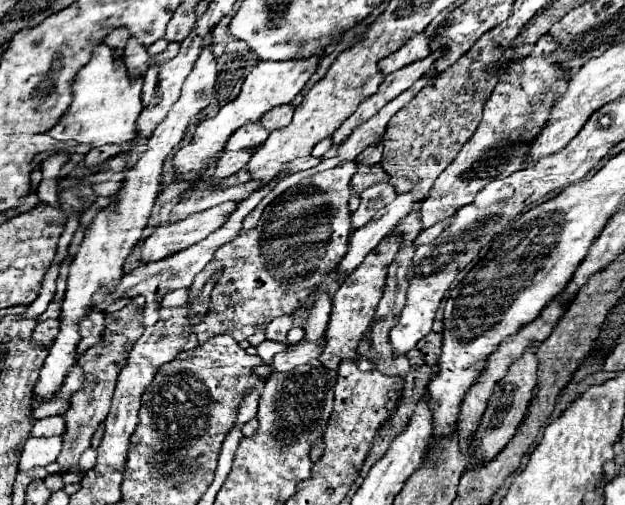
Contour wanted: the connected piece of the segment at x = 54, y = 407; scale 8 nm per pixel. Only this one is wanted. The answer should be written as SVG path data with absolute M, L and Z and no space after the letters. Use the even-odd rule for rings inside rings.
M57 399L57 401L49 401L49 403L39 403L33 407L33 419L43 419L43 417L51 417L51 415L59 415L65 413L69 407L69 403Z

